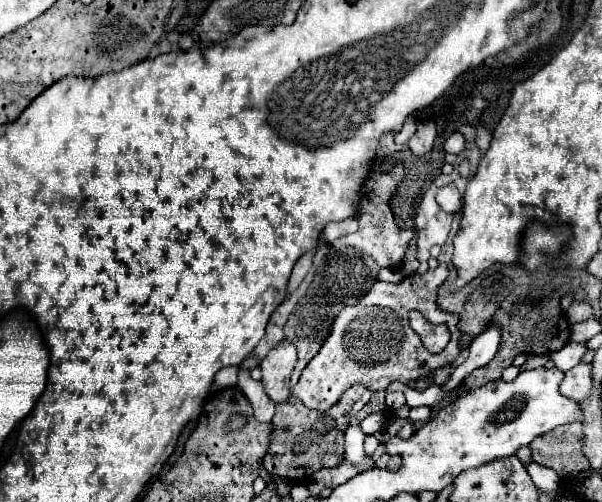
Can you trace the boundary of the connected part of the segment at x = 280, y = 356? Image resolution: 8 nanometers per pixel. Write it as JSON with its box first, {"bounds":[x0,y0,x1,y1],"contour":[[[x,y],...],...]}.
{"bounds":[261,340,297,402],"contour":[[[281,340],[269,354],[261,360],[261,382],[265,392],[273,402],[287,402],[291,396],[289,376],[297,362],[297,350],[289,340]]]}

